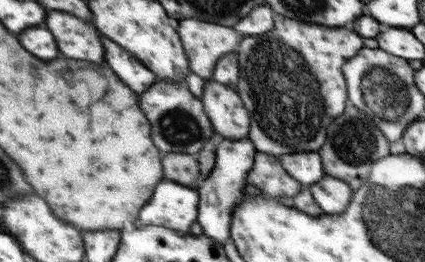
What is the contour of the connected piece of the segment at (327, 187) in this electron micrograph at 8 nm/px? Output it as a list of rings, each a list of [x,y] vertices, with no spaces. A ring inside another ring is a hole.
[[[327,176],[323,181],[310,185],[309,189],[325,214],[341,213],[349,205],[354,192],[348,183]]]

